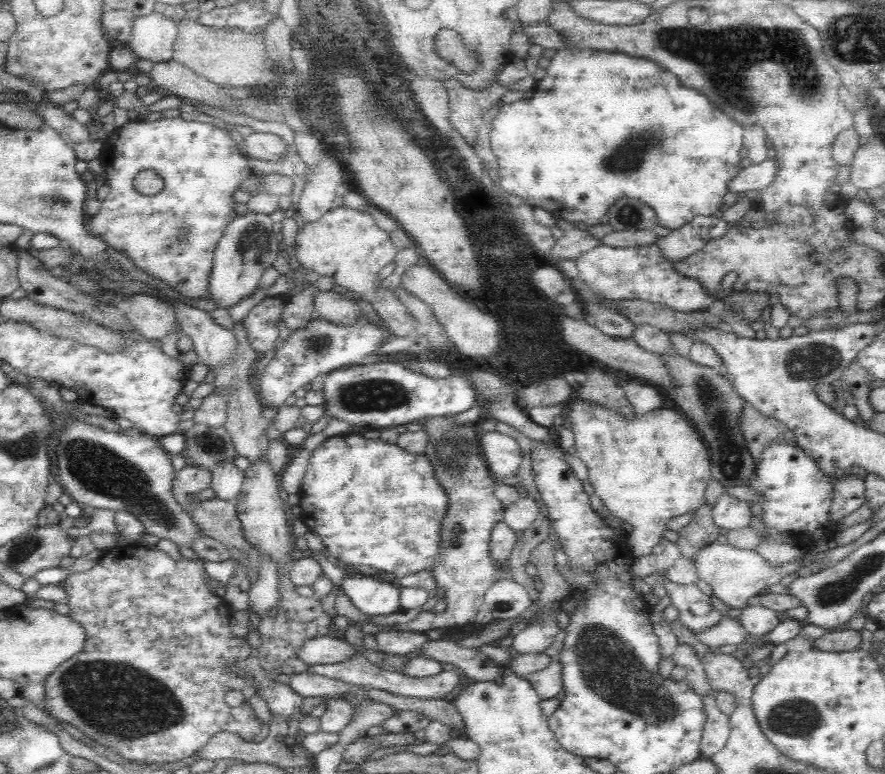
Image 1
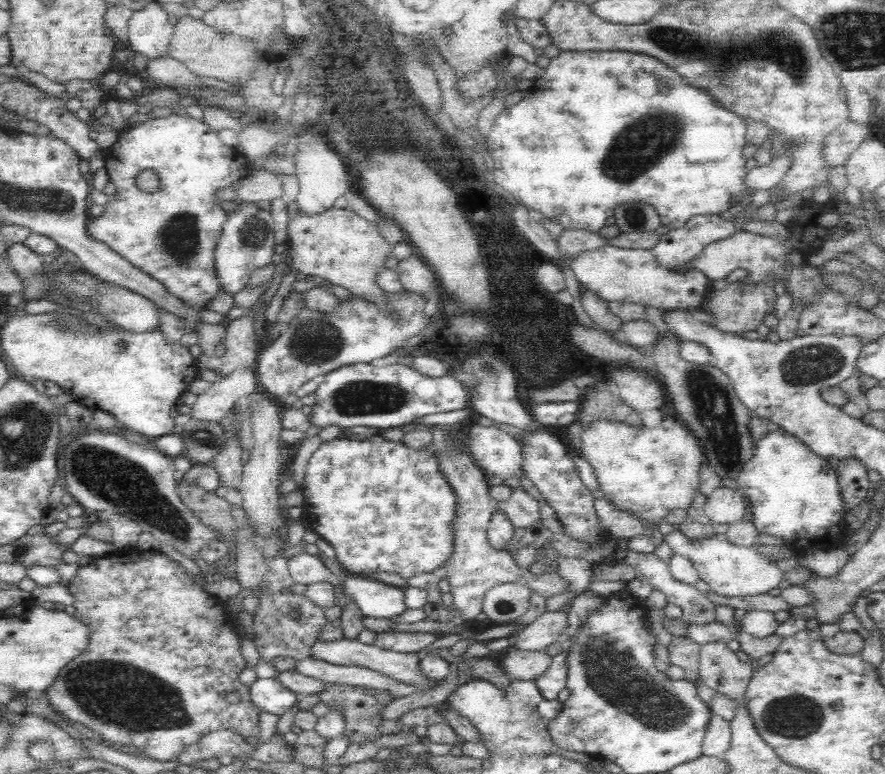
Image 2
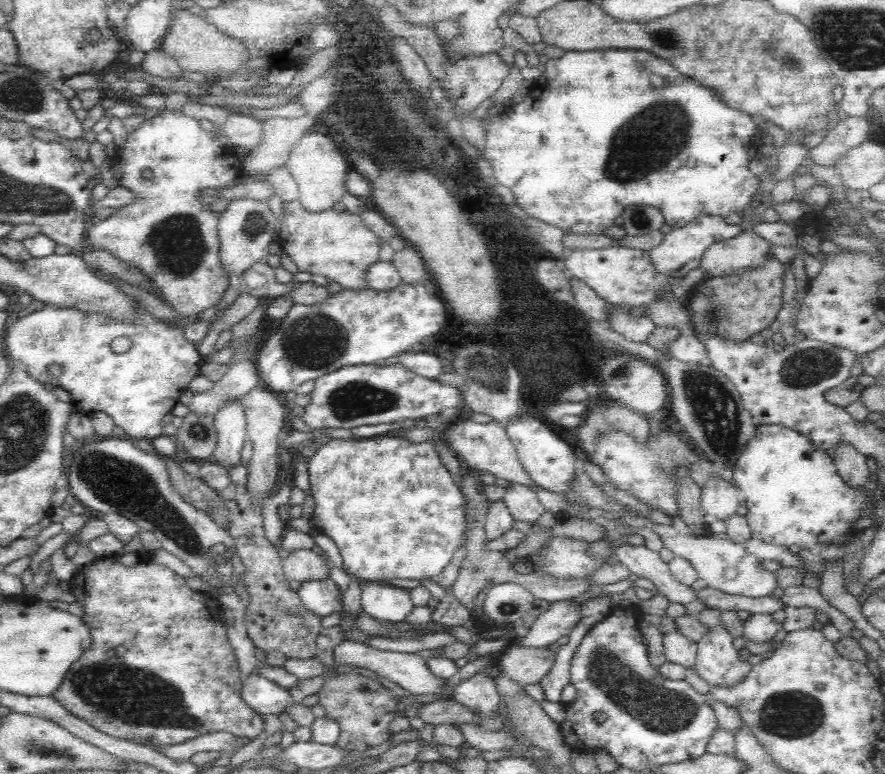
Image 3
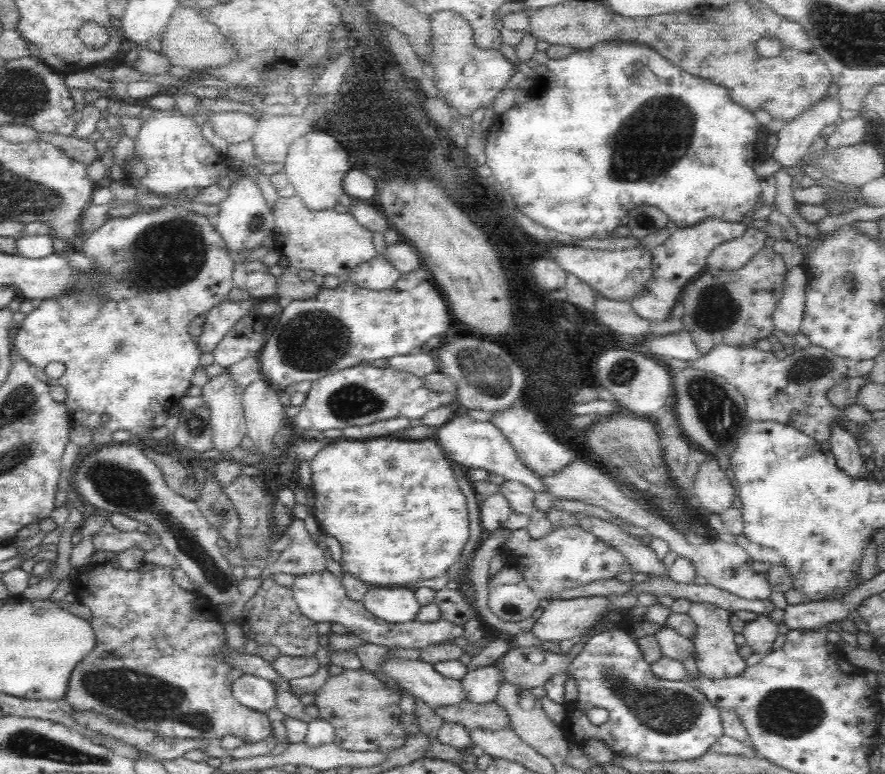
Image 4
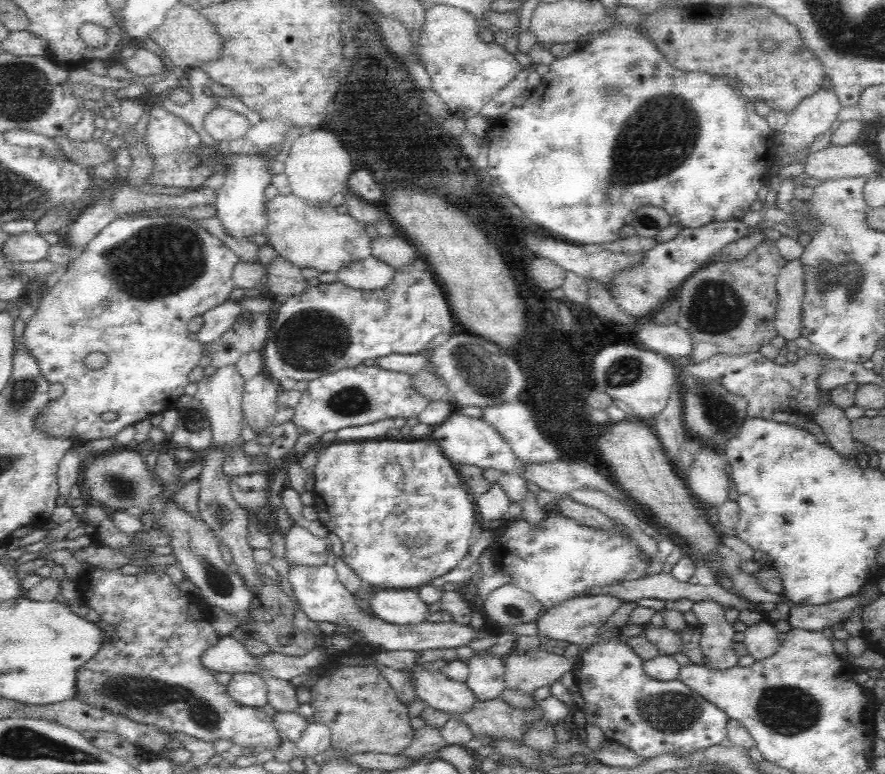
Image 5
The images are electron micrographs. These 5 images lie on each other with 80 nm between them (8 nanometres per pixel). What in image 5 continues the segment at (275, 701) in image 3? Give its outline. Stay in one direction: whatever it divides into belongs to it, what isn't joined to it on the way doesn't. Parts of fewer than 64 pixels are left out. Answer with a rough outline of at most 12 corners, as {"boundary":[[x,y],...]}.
{"boundary":[[232,674],[226,690],[239,705],[264,706],[263,677]]}

